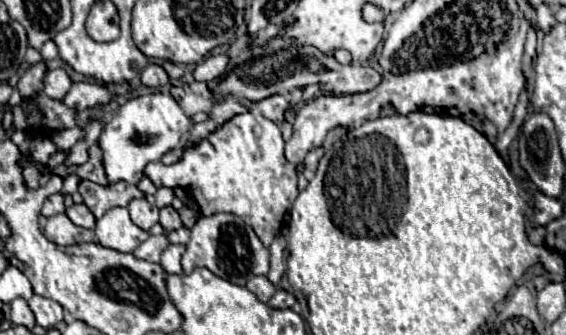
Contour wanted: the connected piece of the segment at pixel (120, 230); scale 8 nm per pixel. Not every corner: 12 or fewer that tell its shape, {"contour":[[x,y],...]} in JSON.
{"contour":[[128,208],[108,210],[94,232],[102,246],[134,252],[150,236]]}

